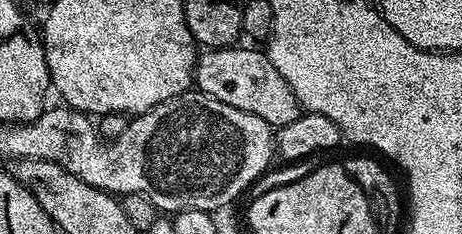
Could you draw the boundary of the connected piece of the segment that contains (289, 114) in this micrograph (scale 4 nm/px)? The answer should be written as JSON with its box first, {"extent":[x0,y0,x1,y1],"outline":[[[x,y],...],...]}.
{"extent":[194,45,301,128],"outline":[[[241,45],[204,49],[195,59],[194,89],[221,100],[221,104],[241,108],[241,112],[253,112],[253,116],[261,116],[261,120],[265,120],[272,128],[293,124],[293,120],[297,120],[301,113],[293,88],[289,88],[285,76],[273,68],[262,49],[250,50]]]}

